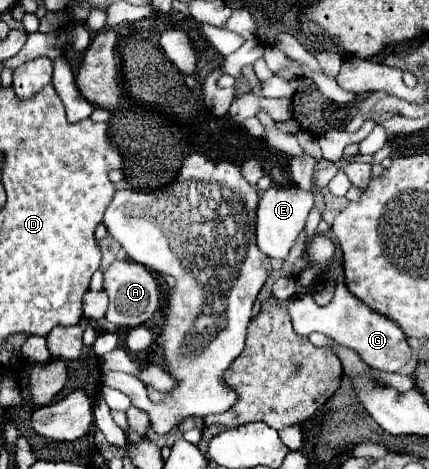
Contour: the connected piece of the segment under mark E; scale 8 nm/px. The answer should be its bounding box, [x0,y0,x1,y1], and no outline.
[255,186,315,260]

